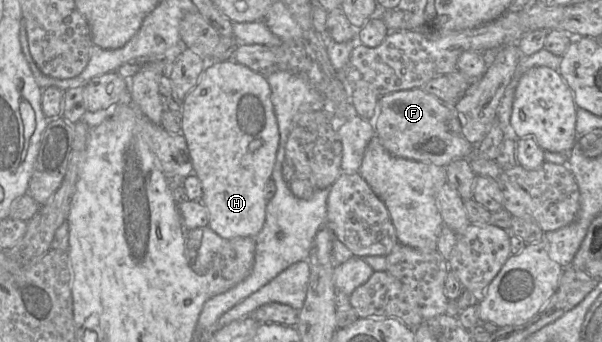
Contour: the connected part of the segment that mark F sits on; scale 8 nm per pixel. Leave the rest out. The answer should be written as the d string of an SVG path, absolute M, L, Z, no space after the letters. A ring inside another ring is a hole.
M422 88L400 90L380 96L376 106L373 125L383 147L400 158L432 163L445 167L459 158L468 158L474 151L473 145L464 137L454 106L448 105Z

